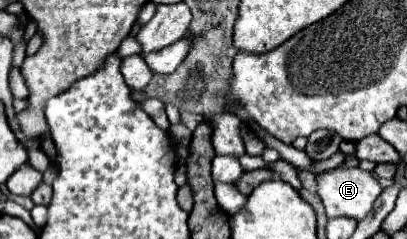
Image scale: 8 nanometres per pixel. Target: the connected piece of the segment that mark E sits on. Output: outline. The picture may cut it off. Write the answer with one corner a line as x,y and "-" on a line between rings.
340,166
340,168
336,168
328,174
320,174
316,180
318,180
318,196
322,198
322,204
324,204
324,210
326,210
328,218
348,216
348,218
354,218
356,222
360,222
370,214
376,198
382,192
382,186
374,178
374,174
366,172
366,170
360,170
360,168

